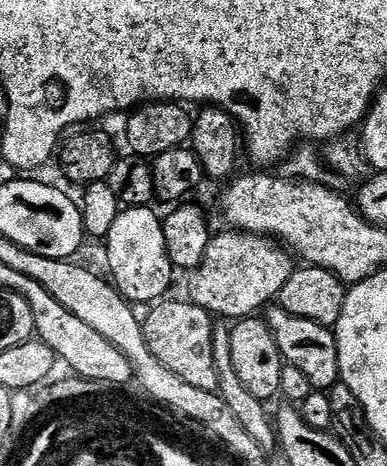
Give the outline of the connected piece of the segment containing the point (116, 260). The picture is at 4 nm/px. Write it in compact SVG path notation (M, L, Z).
M151 206L121 210L114 225L110 226L106 238L109 271L107 274L116 290L133 305L155 304L163 300L167 296L164 294L172 287L174 268L166 249L164 225L161 216L156 216L152 210Z

